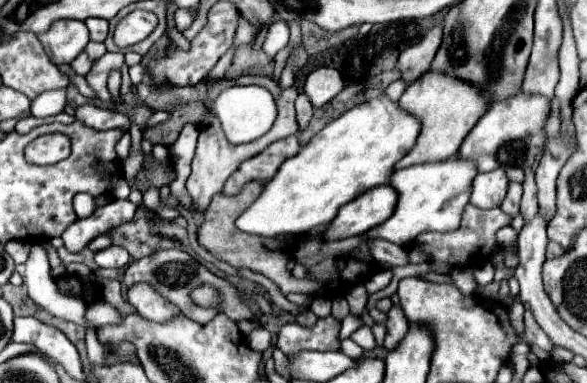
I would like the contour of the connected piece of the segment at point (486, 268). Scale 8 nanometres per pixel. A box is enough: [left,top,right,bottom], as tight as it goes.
[474,263,494,285]

